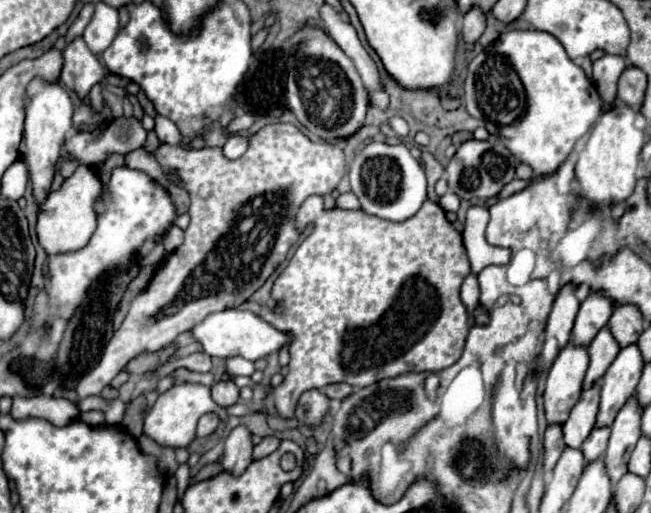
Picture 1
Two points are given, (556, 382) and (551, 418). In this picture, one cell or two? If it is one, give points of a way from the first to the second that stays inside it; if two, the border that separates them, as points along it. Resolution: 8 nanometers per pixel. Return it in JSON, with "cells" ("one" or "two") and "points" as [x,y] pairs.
{"cells":"one","points":[[554,400]]}

